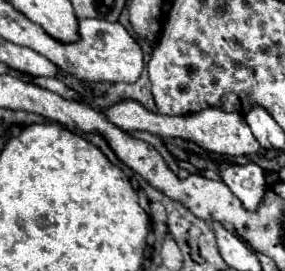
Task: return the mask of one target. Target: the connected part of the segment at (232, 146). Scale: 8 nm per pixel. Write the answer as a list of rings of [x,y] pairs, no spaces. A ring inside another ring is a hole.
[[[133,100],[115,102],[109,108],[103,108],[103,112],[111,124],[117,124],[117,128],[125,128],[127,132],[145,130],[145,132],[151,132],[161,138],[183,138],[183,140],[195,142],[199,148],[203,148],[207,152],[215,152],[215,154],[229,156],[229,158],[231,156],[249,156],[249,154],[257,154],[261,150],[253,132],[247,126],[245,118],[239,112],[221,112],[221,108],[205,108],[197,114],[189,114],[189,116],[163,116],[163,114],[149,112],[147,108],[143,108],[141,104],[137,104]]]

